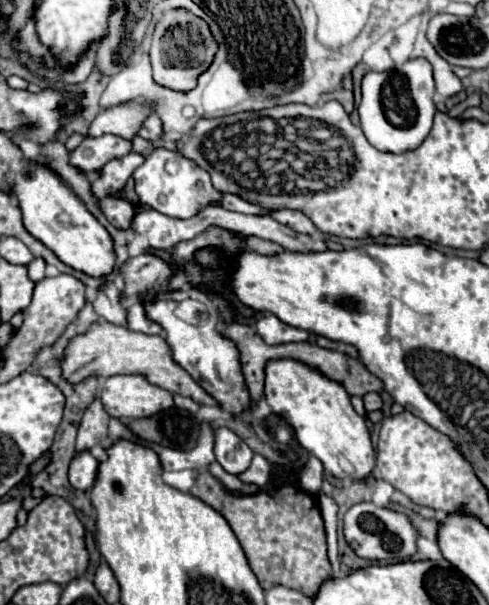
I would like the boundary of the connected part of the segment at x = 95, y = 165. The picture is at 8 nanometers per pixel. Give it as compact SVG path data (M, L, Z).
M104 134L98 138L86 136L82 144L70 154L70 166L74 166L82 174L88 174L92 170L104 168L104 164L114 158L122 158L130 150L130 140L114 138L114 134Z

